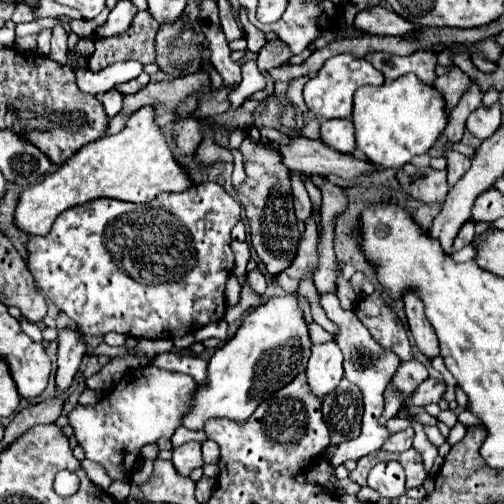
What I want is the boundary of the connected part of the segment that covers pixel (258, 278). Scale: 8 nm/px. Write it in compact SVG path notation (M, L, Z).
M254 269L254 271L248 273L248 285L250 285L250 289L252 289L254 293L262 295L262 293L266 291L266 277L264 277L258 269Z

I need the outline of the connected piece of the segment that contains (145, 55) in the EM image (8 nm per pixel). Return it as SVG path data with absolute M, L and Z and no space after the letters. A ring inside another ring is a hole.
M138 11L128 31L116 37L104 37L96 41L96 51L88 57L88 69L96 73L116 61L140 61L142 65L154 63L156 33L158 23L150 17L150 13Z

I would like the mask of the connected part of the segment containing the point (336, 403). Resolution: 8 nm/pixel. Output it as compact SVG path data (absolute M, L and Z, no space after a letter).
M342 379L340 385L324 397L322 415L330 431L330 443L338 445L342 441L354 439L360 435L360 417L362 417L362 395L356 385L348 379Z

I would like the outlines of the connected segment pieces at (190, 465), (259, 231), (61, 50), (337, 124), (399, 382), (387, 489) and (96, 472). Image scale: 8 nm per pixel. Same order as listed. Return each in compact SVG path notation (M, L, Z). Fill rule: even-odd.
M188 441L182 447L174 449L172 463L180 475L188 477L194 467L202 465L202 451L200 449L202 449L202 443L198 443L198 441Z
M246 137L238 149L244 155L246 179L240 187L236 187L236 193L238 193L240 203L246 209L250 235L252 235L252 247L258 259L266 265L266 271L270 275L276 275L292 263L298 249L298 241L300 241L294 205L292 205L290 171L286 169L286 165L282 163L282 157L272 147L264 143L252 143L250 137Z
M56 25L52 31L52 49L48 57L60 65L66 65L68 63L66 53L68 53L68 33L64 31L64 27Z
M328 119L322 123L322 141L340 151L340 153L354 153L356 137L354 125L350 119Z
M412 359L412 361L404 361L398 367L398 371L392 377L392 387L396 391L400 391L404 403L408 403L410 397L412 397L412 393L416 391L416 387L424 379L428 379L428 369L422 363L418 363L416 359Z
M398 461L378 463L368 475L368 487L372 487L380 497L398 499L406 493L406 475Z
M84 459L82 461L82 469L86 471L86 475L92 479L92 483L94 485L98 485L100 489L108 489L110 487L110 477L106 477L106 471L100 467L100 465L96 465L96 463L92 463L92 461L88 461L88 459Z

